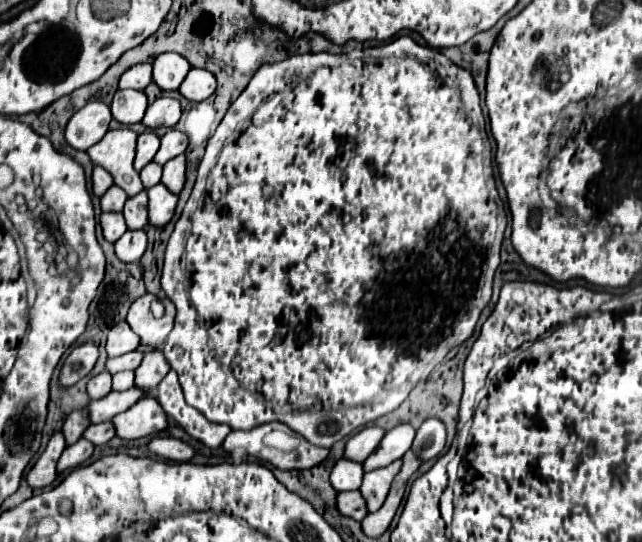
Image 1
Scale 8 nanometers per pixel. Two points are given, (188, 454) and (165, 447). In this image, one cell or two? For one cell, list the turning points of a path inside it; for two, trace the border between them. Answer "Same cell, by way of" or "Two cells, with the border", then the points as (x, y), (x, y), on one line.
Same cell, by way of (176, 454)

